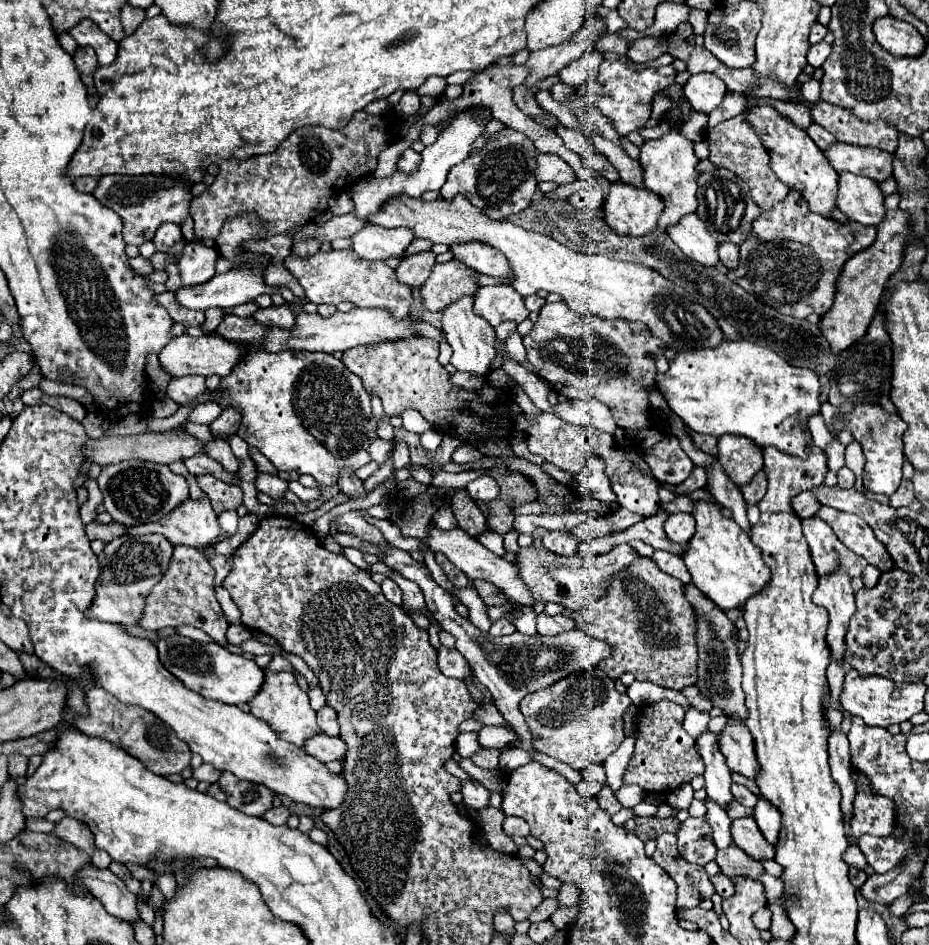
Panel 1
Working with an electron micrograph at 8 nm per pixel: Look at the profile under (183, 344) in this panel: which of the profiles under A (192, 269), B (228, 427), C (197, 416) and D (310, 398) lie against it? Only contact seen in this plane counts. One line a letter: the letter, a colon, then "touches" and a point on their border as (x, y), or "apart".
A: apart
B: apart
C: apart
D: touches (235, 343)

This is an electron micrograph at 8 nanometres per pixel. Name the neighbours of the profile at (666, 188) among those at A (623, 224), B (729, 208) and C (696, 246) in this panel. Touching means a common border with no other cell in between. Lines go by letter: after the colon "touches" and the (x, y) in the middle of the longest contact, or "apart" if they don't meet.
A: touches (661, 199)
B: touches (695, 193)
C: touches (679, 220)

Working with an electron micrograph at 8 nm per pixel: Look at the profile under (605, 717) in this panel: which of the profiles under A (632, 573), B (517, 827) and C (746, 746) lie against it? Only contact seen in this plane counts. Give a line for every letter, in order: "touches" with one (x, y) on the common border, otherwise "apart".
A: touches (606, 673)
B: apart
C: apart

